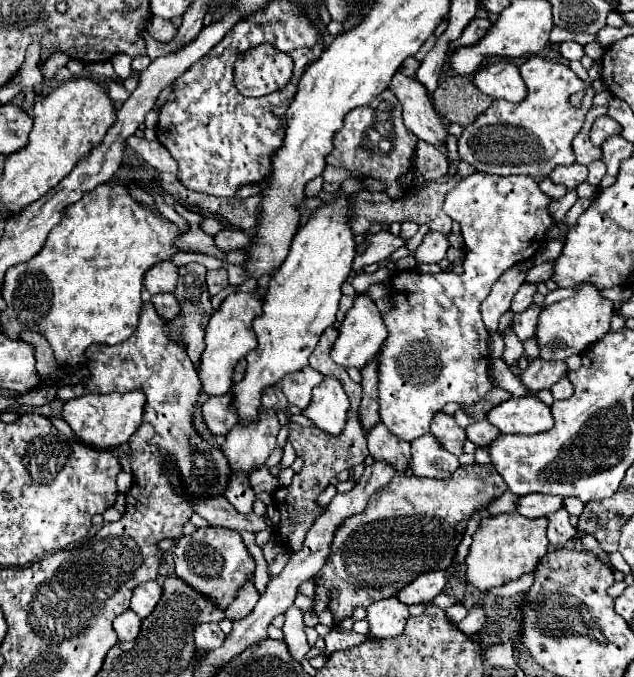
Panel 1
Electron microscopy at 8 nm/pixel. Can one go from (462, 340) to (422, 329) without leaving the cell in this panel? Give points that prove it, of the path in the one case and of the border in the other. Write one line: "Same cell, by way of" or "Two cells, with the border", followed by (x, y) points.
Same cell, by way of (435, 330)

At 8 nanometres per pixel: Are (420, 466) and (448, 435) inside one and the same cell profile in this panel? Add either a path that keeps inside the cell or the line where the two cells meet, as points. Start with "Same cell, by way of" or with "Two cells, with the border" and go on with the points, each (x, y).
Two cells, with the border (430, 432), (441, 442), (441, 445), (447, 451), (450, 451), (451, 453), (453, 453), (453, 455), (458, 456)

